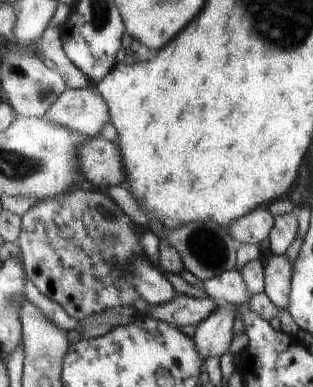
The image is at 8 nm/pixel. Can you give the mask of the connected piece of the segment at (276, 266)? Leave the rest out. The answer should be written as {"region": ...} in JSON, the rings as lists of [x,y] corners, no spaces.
{"region":[[[273,255],[264,267],[265,291],[263,293],[278,309],[288,307],[293,269],[293,262],[286,255]]]}

